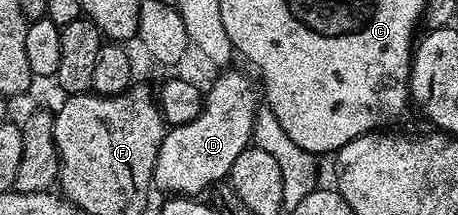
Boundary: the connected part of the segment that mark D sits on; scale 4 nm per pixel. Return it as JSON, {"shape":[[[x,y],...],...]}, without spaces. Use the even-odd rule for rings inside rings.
{"shape":[[[224,71],[219,74],[216,81],[206,89],[204,93],[204,108],[200,110],[199,115],[194,118],[193,121],[184,121],[180,125],[173,125],[167,130],[162,139],[162,147],[158,151],[158,159],[156,160],[156,166],[152,172],[152,180],[155,188],[165,189],[165,194],[168,195],[200,195],[203,189],[208,189],[212,184],[215,186],[217,183],[223,182],[225,178],[231,174],[232,168],[234,167],[234,159],[238,159],[238,155],[242,155],[244,149],[249,148],[250,142],[252,141],[252,128],[254,127],[254,119],[256,118],[256,108],[258,102],[258,93],[252,90],[252,85],[248,82],[248,77],[244,73],[228,73],[232,71]]]}

